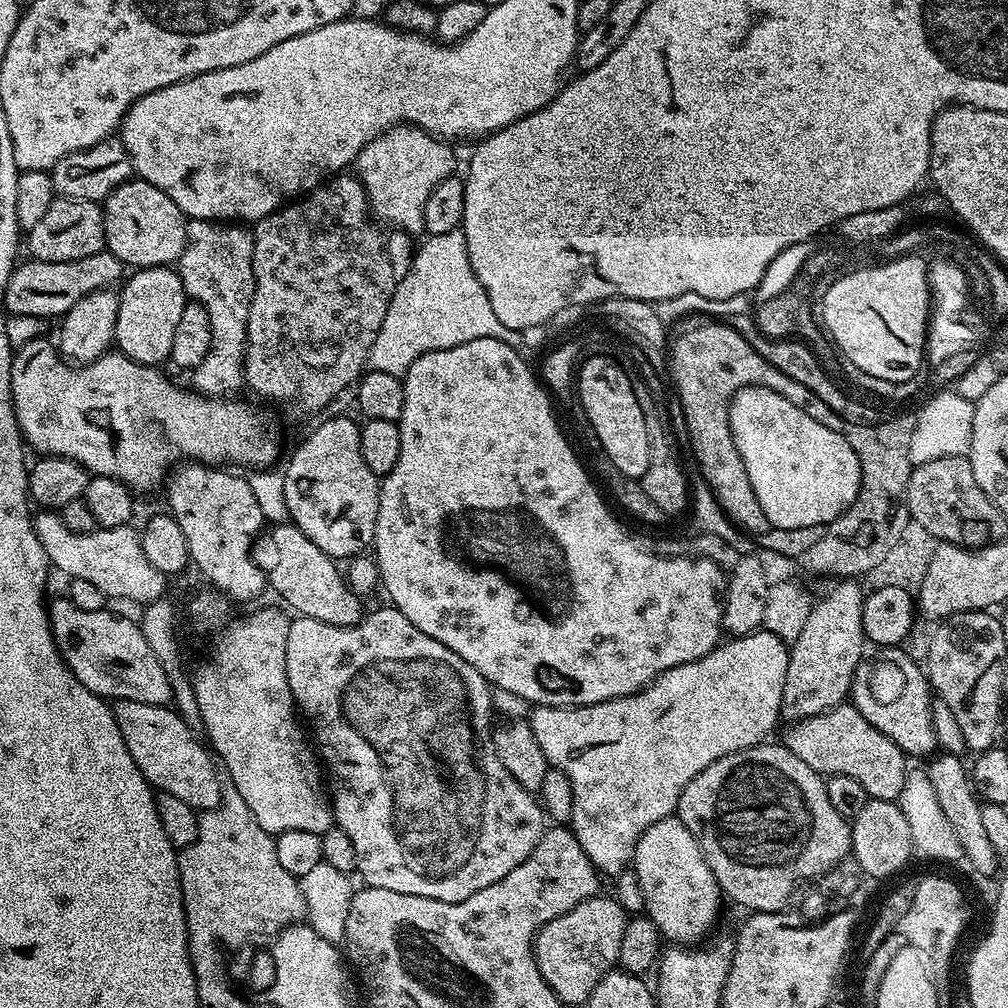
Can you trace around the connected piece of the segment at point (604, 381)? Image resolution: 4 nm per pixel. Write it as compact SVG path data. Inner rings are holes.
M591 356L578 368L575 377L575 391L580 392L580 404L584 407L584 416L604 451L604 456L613 464L619 475L629 478L639 478L646 474L646 466L650 462L650 450L646 438L646 418L642 414L642 406L638 406L638 398L634 398L632 379L624 373L622 365L609 356Z

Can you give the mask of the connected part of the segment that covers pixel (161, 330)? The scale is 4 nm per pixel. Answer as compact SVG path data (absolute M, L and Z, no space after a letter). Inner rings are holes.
M175 267L141 268L133 271L119 289L120 305L115 347L121 348L139 366L160 366L172 355L174 329L186 303L184 287ZM124 288L124 289L123 289Z

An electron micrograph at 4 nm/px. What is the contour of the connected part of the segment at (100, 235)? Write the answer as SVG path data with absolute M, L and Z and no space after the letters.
M53 200L50 210L46 210L46 215L34 227L27 229L26 248L32 251L29 252L31 259L42 262L74 262L78 258L90 258L90 254L105 251L103 207L94 200Z

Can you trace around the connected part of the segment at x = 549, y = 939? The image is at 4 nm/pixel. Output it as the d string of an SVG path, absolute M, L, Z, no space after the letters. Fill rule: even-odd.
M594 895L586 902L574 906L574 910L546 922L546 926L540 928L534 941L534 955L538 970L542 978L546 978L550 990L554 990L554 994L560 999L561 1005L587 1005L594 986L598 986L598 982L602 982L604 975L617 967L622 938L630 916L622 910L622 906L616 899L611 895L604 895Z

